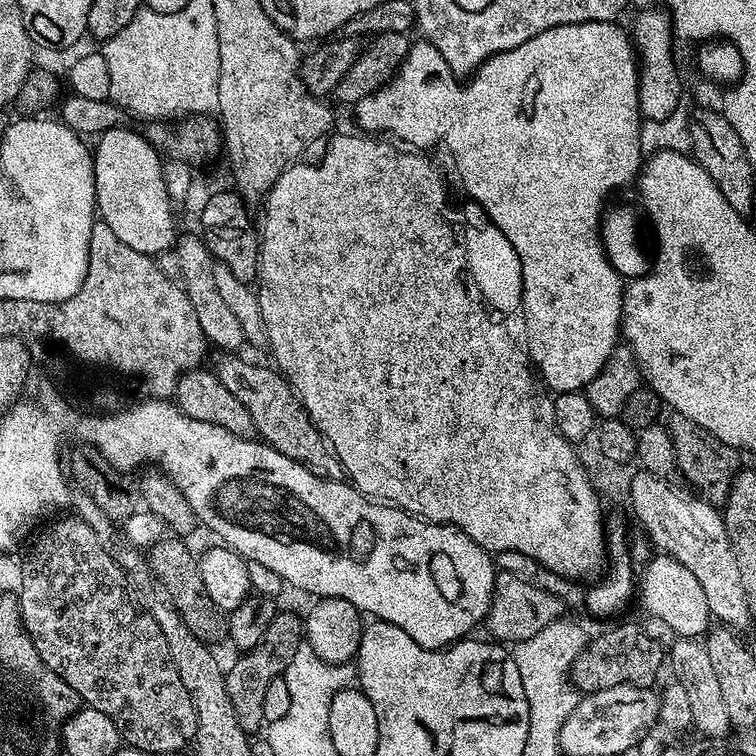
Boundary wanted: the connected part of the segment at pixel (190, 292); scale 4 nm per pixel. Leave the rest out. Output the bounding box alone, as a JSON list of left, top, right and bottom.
[174,235,246,353]

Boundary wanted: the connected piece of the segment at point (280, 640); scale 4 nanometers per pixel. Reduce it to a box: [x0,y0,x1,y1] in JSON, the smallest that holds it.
[224,611,305,734]

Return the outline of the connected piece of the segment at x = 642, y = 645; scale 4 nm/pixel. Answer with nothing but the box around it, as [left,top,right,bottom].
[570,624,666,693]

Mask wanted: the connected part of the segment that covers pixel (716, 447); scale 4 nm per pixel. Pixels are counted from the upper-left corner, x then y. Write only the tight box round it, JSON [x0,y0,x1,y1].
[666,415,741,506]

